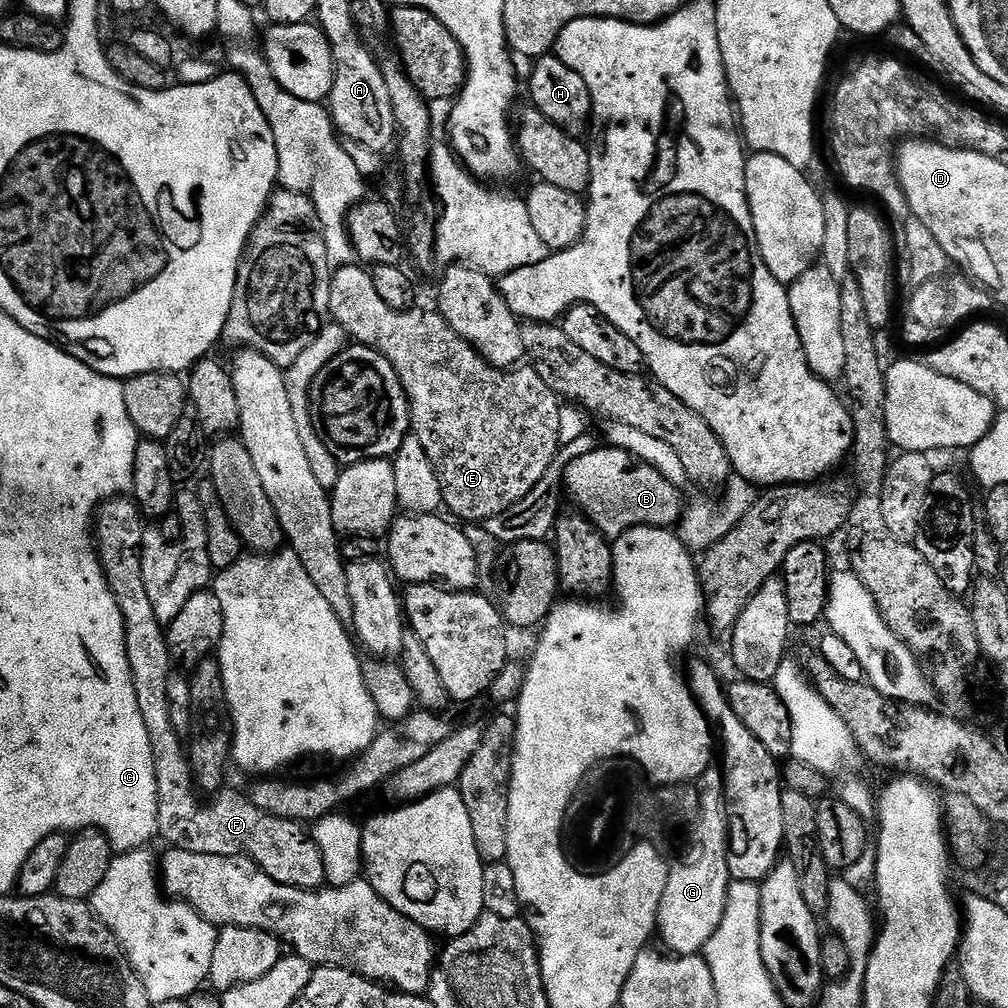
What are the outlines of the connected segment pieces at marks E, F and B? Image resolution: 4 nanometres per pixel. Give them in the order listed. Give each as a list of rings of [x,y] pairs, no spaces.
[[[356,262],[342,265],[341,268],[337,268],[333,271],[332,281],[330,282],[330,306],[328,307],[328,316],[331,317],[334,323],[337,324],[345,334],[351,337],[357,345],[364,345],[380,352],[385,356],[386,361],[390,362],[391,366],[393,366],[394,373],[398,374],[398,378],[401,380],[401,384],[404,387],[406,398],[409,400],[411,431],[418,438],[418,442],[422,442],[422,450],[426,450],[426,458],[430,458],[430,462],[438,474],[438,482],[442,486],[442,498],[444,499],[443,507],[445,509],[449,508],[449,510],[453,512],[451,515],[455,517],[457,521],[485,522],[493,518],[494,515],[501,514],[502,511],[509,509],[514,503],[521,502],[522,498],[526,497],[526,494],[534,489],[539,479],[542,478],[546,470],[549,469],[550,462],[553,461],[557,450],[561,446],[559,440],[559,412],[562,407],[562,400],[561,397],[557,396],[554,390],[550,390],[550,386],[546,386],[546,382],[542,382],[542,378],[538,378],[538,374],[532,367],[517,366],[511,370],[505,370],[503,368],[495,368],[493,364],[488,364],[476,353],[472,345],[467,344],[458,334],[454,334],[450,322],[446,322],[446,318],[442,318],[439,311],[432,310],[432,312],[423,312],[420,306],[413,307],[407,312],[390,310],[390,306],[386,306],[386,302],[382,302],[378,290],[374,290],[374,278],[372,277],[371,271]]]
[[[132,498],[106,500],[100,505],[94,517],[96,551],[100,558],[100,565],[104,567],[110,590],[118,602],[120,613],[124,619],[126,650],[130,658],[134,690],[138,694],[138,710],[142,714],[142,722],[146,724],[146,730],[152,743],[154,766],[158,778],[158,794],[160,795],[159,835],[162,840],[164,836],[165,845],[190,850],[194,854],[218,854],[219,856],[243,856],[247,854],[264,871],[273,873],[278,882],[289,884],[295,888],[319,889],[328,878],[324,865],[324,854],[306,831],[303,823],[271,816],[266,810],[256,806],[247,795],[239,796],[236,792],[217,791],[215,793],[217,796],[209,804],[200,804],[199,798],[192,793],[194,780],[190,775],[190,761],[185,749],[176,745],[177,733],[169,727],[168,720],[166,682],[173,679],[174,661],[169,652],[165,625],[160,622],[158,615],[154,614],[154,605],[150,602],[149,595],[146,594],[146,585],[143,582],[140,547],[144,545],[145,527],[145,517],[140,515],[140,509],[136,507],[135,499]]]
[[[597,446],[592,453],[570,462],[565,470],[563,491],[606,538],[615,538],[632,528],[671,529],[679,525],[686,507],[686,500],[680,497],[681,489],[654,466],[611,446]]]

